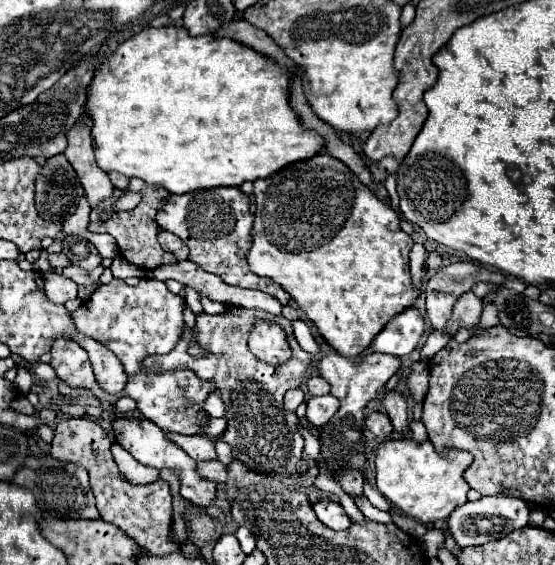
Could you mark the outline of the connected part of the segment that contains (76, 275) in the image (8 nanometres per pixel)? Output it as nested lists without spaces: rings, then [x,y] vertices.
[[[68,265],[68,267],[58,267],[58,269],[52,269],[54,273],[58,275],[64,275],[64,277],[70,277],[74,283],[78,285],[94,285],[102,273],[102,265],[94,271],[86,271],[86,269],[80,269],[80,267],[74,267],[74,265]]]

